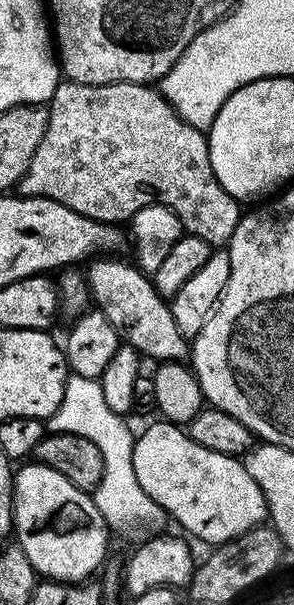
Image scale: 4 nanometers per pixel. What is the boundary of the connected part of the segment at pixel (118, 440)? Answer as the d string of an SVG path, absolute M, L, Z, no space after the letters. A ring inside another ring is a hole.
M69 376L64 394L62 395L62 403L58 407L58 411L54 411L54 415L47 418L46 425L51 432L54 433L73 433L74 435L82 435L86 439L90 439L90 443L94 443L94 447L98 447L98 451L102 451L102 459L104 460L104 474L102 475L102 483L98 483L94 500L98 511L104 516L105 522L113 530L116 529L152 529L148 531L156 531L163 521L166 521L166 514L162 507L158 507L158 503L154 503L154 499L150 499L150 495L146 495L146 491L142 491L142 487L138 483L138 475L134 475L134 463L132 462L132 443L134 433L128 430L128 425L121 414L110 411L106 399L102 396L102 387L99 380L95 377L77 377Z

